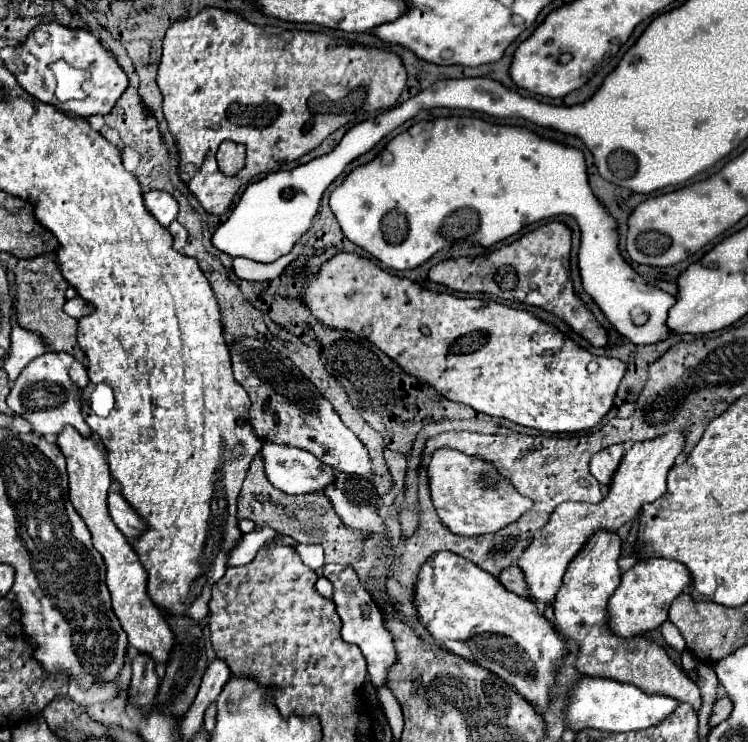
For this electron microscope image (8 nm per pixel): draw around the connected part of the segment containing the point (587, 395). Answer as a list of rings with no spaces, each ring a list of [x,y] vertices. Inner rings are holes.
[[[340,252],[324,262],[312,286],[304,292],[304,302],[324,326],[370,338],[404,372],[420,378],[444,398],[540,432],[584,432],[598,426],[612,408],[626,370],[618,358],[590,354],[556,326],[528,310],[516,310],[496,300],[456,298],[446,292],[432,292],[410,278],[398,278],[382,270],[372,260],[354,252]],[[590,362],[598,364],[596,372],[588,370]]]

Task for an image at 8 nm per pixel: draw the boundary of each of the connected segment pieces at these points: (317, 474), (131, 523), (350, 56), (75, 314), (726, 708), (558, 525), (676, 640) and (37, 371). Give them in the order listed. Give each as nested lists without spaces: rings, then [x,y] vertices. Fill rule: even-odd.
[[[264,442],[262,446],[262,456],[264,456],[264,468],[266,476],[272,482],[274,488],[286,492],[286,494],[314,494],[322,492],[324,486],[332,484],[332,478],[336,478],[336,470],[332,466],[324,466],[316,456],[312,456],[306,450],[284,446],[284,444],[272,444]]]
[[[112,488],[108,494],[108,510],[114,524],[126,538],[138,538],[146,530],[144,518],[140,518],[140,514],[136,514],[136,510],[124,502],[124,496],[118,492],[118,488]]]
[[[212,6],[202,8],[192,18],[184,18],[184,20],[174,22],[168,28],[168,32],[166,32],[164,52],[162,52],[160,70],[158,70],[158,86],[160,86],[160,92],[164,96],[164,116],[168,120],[170,132],[176,136],[176,142],[178,142],[178,148],[180,148],[178,150],[180,152],[180,162],[182,164],[192,162],[192,164],[200,166],[200,172],[194,174],[194,178],[186,178],[186,182],[188,182],[190,192],[200,200],[200,204],[204,206],[204,210],[210,212],[210,214],[224,214],[230,208],[230,204],[232,204],[232,200],[234,200],[234,196],[236,196],[236,192],[240,190],[242,184],[248,184],[258,174],[270,174],[270,172],[274,172],[278,168],[278,162],[284,162],[284,160],[286,162],[292,162],[292,160],[298,160],[300,156],[308,154],[310,150],[314,150],[316,146],[320,146],[324,142],[324,138],[328,138],[340,126],[352,122],[360,112],[374,112],[374,110],[386,110],[386,108],[396,106],[402,90],[406,88],[406,70],[404,70],[404,64],[400,62],[400,56],[396,52],[390,52],[390,50],[384,50],[384,48],[368,48],[364,44],[354,44],[354,46],[338,44],[338,40],[334,36],[322,34],[322,32],[292,30],[288,34],[290,34],[290,38],[284,40],[284,30],[282,28],[276,28],[276,26],[262,28],[262,26],[256,26],[256,24],[244,20],[238,12],[222,10],[222,8],[212,8]],[[224,140],[242,142],[248,148],[248,162],[246,162],[244,170],[240,170],[236,176],[224,176],[218,170],[216,150],[218,150],[218,146]]]
[[[76,296],[76,298],[72,298],[72,300],[68,300],[68,302],[64,304],[64,312],[70,314],[72,318],[76,318],[76,320],[80,320],[82,316],[92,314],[92,310],[94,310],[94,306],[92,306],[90,302],[82,300],[80,296]]]
[[[728,696],[718,698],[718,700],[714,702],[714,710],[712,710],[712,714],[710,714],[710,726],[716,726],[716,724],[720,724],[722,720],[726,720],[728,714],[730,714],[730,710],[732,710],[732,700],[730,700]]]
[[[668,432],[664,438],[636,442],[626,450],[608,490],[608,496],[598,504],[586,502],[564,502],[560,504],[550,522],[540,530],[540,536],[528,546],[528,550],[520,556],[518,566],[524,570],[526,582],[530,586],[530,598],[540,600],[542,604],[552,604],[556,592],[562,586],[562,576],[568,564],[576,558],[576,554],[584,548],[584,542],[596,534],[596,530],[616,532],[626,522],[634,520],[640,508],[648,502],[654,502],[666,492],[666,476],[674,466],[674,460],[680,456],[684,448],[682,432]]]
[[[666,620],[662,626],[662,636],[664,636],[664,640],[666,640],[666,644],[670,644],[674,650],[678,650],[678,652],[682,652],[684,648],[686,648],[686,644],[684,644],[684,638],[678,634],[678,630]]]
[[[46,352],[38,358],[34,358],[18,376],[14,382],[10,394],[8,394],[8,406],[18,416],[26,418],[36,432],[48,436],[48,434],[60,434],[64,426],[74,426],[82,436],[94,436],[90,426],[86,424],[82,416],[82,388],[88,384],[86,368],[64,352]]]

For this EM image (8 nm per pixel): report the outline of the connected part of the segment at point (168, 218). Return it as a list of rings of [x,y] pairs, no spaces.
[[[152,190],[148,194],[144,194],[144,204],[148,208],[148,212],[162,224],[162,226],[170,226],[170,222],[176,220],[180,206],[176,202],[176,198],[168,192],[160,192],[160,190]]]

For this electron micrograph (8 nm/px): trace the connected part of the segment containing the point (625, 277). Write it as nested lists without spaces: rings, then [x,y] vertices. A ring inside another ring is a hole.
[[[448,116],[430,122],[420,120],[406,132],[394,136],[384,150],[392,154],[392,162],[382,164],[382,158],[376,156],[372,162],[354,168],[330,194],[330,208],[346,238],[368,250],[388,268],[416,268],[456,240],[492,246],[542,218],[568,214],[578,220],[582,232],[578,260],[584,290],[600,306],[610,324],[634,344],[654,344],[672,334],[666,320],[676,298],[648,284],[622,258],[618,248],[618,222],[594,196],[582,150],[542,138],[524,126],[492,124],[474,116]]]

